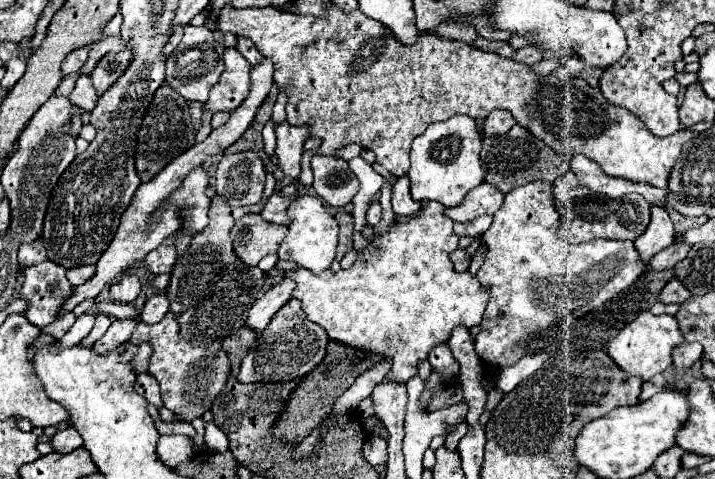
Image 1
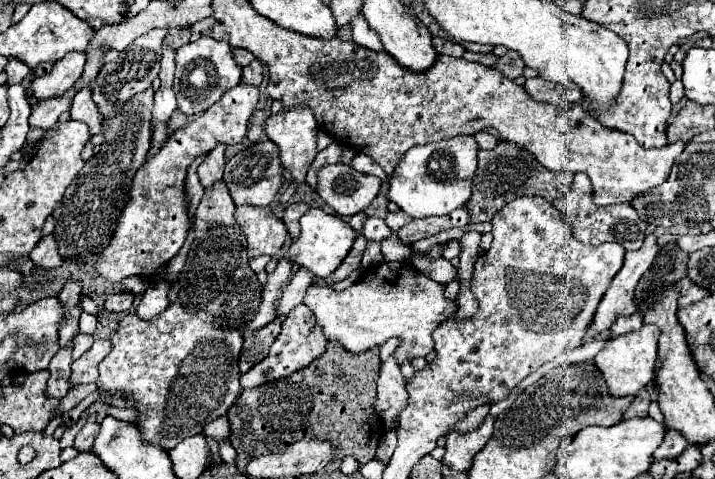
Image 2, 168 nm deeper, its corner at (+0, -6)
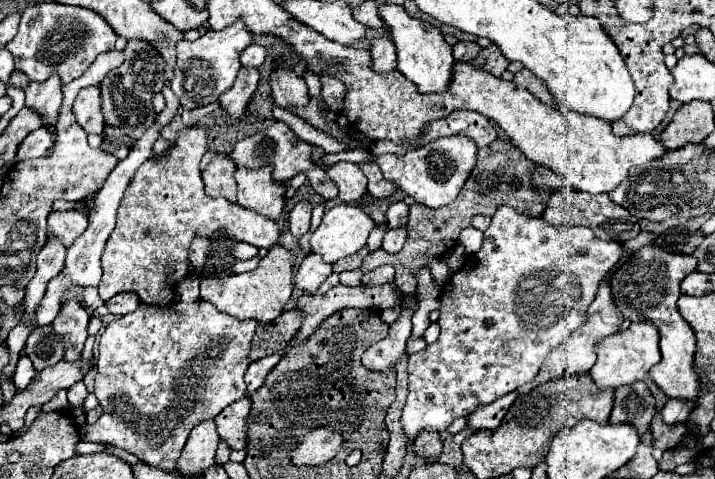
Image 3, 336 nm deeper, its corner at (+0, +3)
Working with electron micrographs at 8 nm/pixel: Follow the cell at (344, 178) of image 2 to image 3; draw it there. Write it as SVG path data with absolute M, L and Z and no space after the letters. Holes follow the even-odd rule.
M334 163L326 169L328 177L336 183L338 187L338 199L342 203L356 203L364 193L366 193L366 175L356 163Z

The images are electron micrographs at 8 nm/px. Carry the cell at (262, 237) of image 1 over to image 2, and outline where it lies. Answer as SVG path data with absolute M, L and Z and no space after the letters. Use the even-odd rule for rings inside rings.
M236 206L236 220L248 240L248 256L268 254L274 256L288 236L288 230L280 218L274 216L270 206Z

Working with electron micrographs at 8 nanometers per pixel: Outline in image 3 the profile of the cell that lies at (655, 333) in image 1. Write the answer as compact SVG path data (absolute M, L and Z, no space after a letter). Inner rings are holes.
M632 323L626 331L618 331L612 337L604 337L604 341L596 345L596 355L598 359L590 369L590 375L600 389L618 389L622 385L632 385L644 379L648 371L660 361L658 329L652 323Z

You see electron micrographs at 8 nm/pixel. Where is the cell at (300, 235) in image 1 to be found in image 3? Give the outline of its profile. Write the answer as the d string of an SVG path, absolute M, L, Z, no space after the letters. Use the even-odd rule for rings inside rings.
M336 205L328 209L322 223L310 237L312 253L318 253L324 263L334 263L356 253L366 245L374 221L356 205Z

